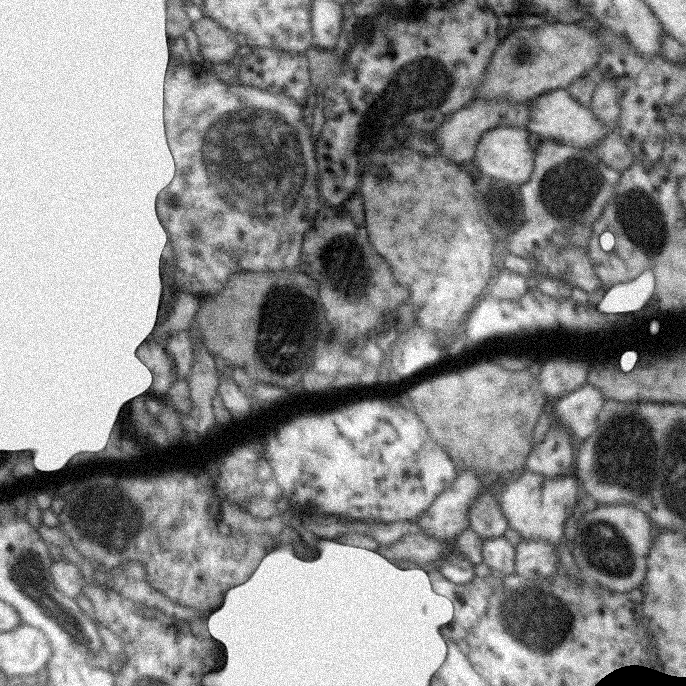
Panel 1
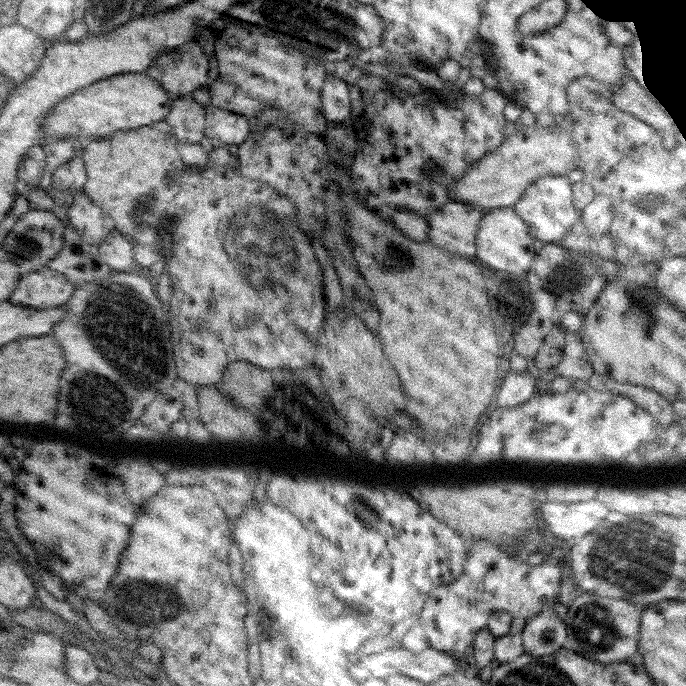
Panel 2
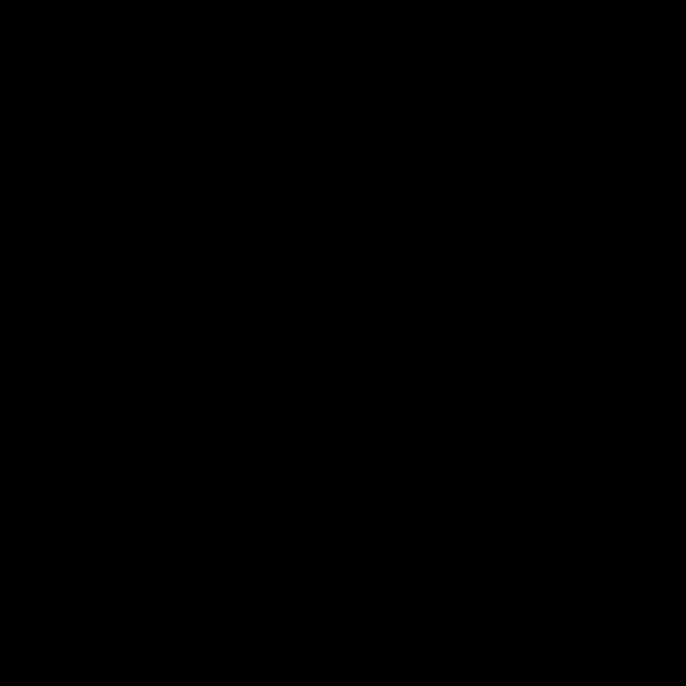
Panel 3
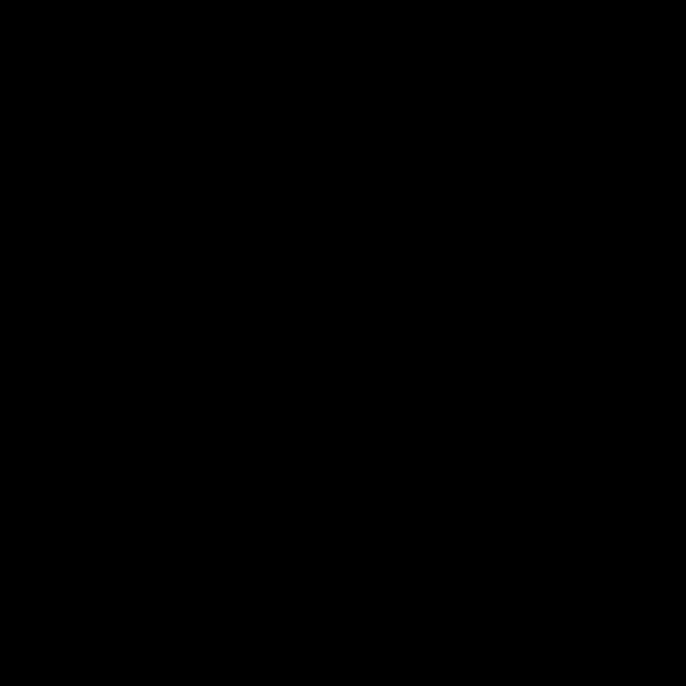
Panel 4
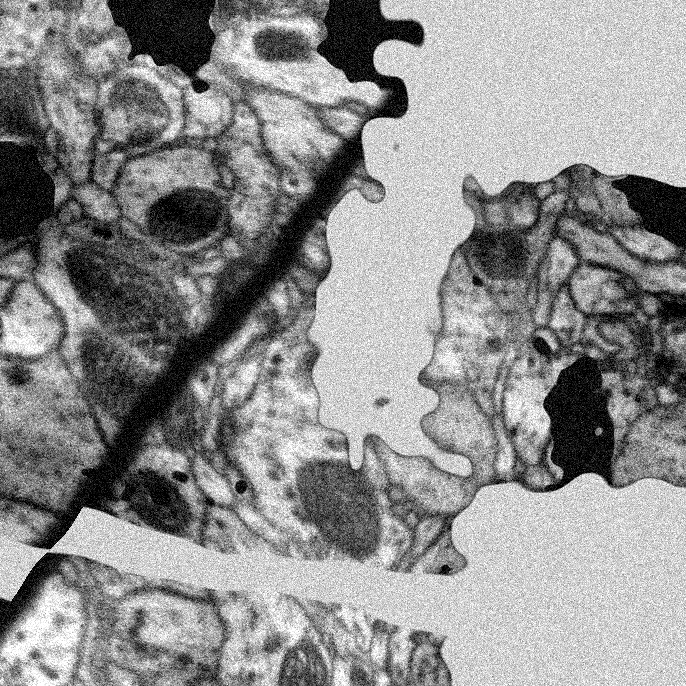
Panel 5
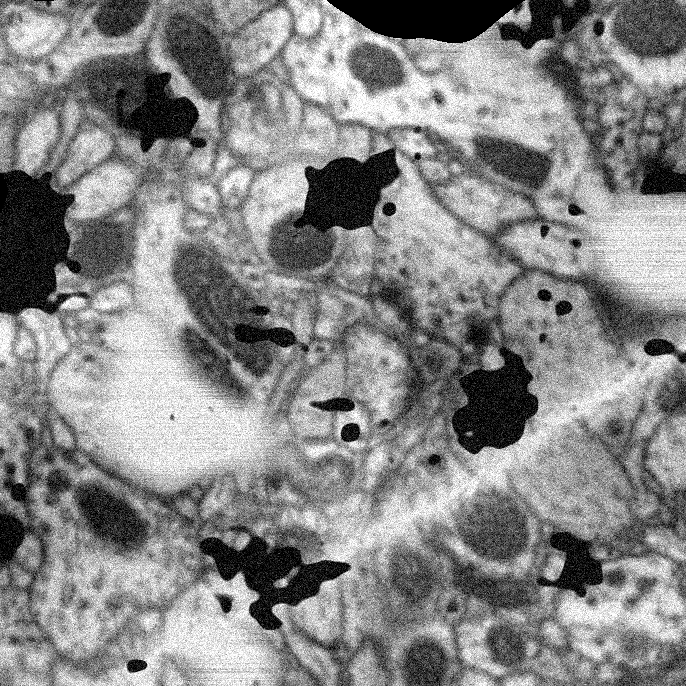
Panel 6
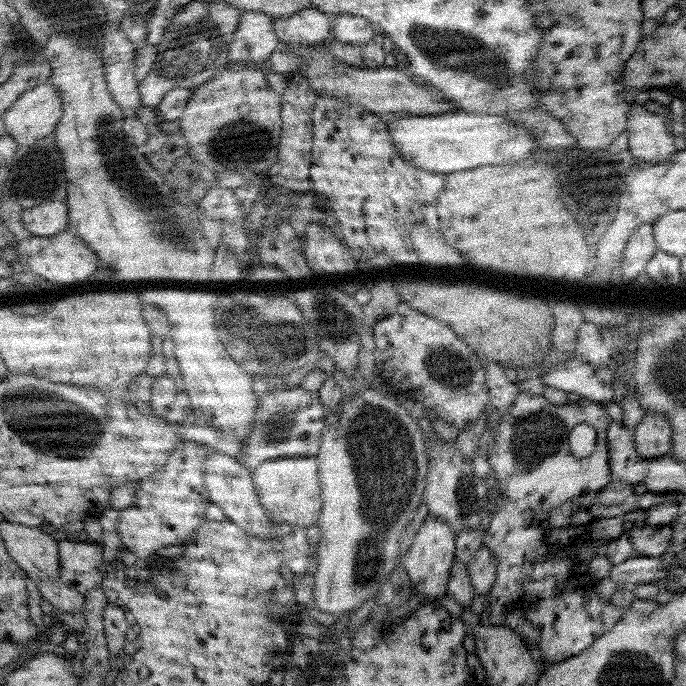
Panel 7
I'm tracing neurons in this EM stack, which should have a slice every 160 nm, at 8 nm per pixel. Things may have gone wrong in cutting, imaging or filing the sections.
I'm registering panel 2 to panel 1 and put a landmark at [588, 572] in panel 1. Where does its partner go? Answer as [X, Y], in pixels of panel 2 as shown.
[587, 651]

